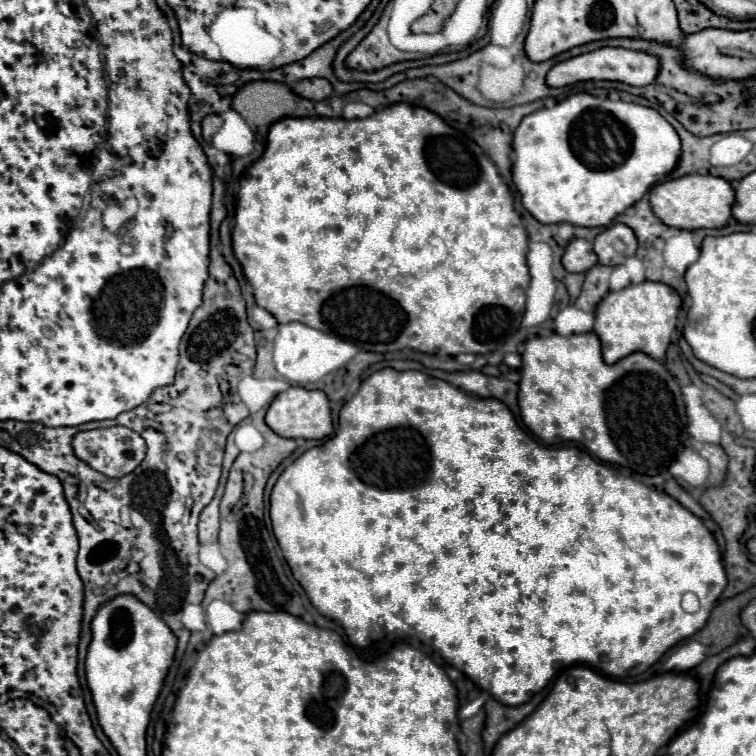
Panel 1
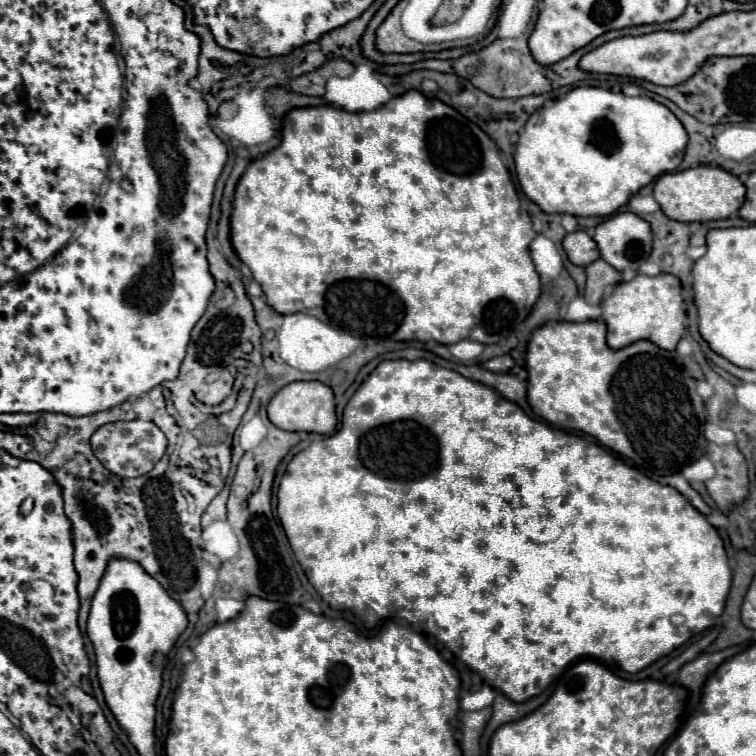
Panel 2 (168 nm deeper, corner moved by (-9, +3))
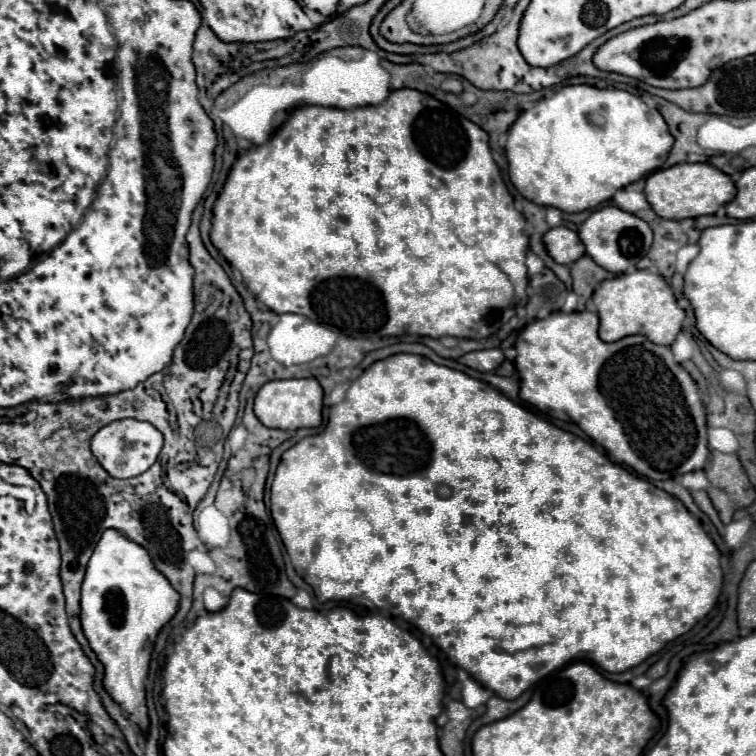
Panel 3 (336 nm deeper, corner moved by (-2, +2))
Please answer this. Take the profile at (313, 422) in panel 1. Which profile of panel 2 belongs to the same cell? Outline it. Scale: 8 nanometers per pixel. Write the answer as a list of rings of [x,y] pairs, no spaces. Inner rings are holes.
[[[295,381],[285,385],[269,403],[267,407],[269,421],[285,431],[315,431],[321,435],[331,435],[337,427],[337,415],[335,415],[335,399],[333,391],[319,383],[319,381]]]

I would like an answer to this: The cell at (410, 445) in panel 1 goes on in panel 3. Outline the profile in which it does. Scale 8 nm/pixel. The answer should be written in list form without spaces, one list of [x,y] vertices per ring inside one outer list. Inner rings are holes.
[[[394,354],[394,356],[388,356],[384,360],[378,360],[374,362],[370,368],[364,370],[362,376],[358,376],[350,388],[346,390],[346,398],[342,404],[336,404],[330,408],[330,416],[328,416],[328,424],[326,428],[320,432],[320,434],[314,434],[314,436],[306,436],[302,438],[298,444],[294,444],[292,448],[288,448],[284,454],[282,454],[282,460],[278,464],[278,470],[276,470],[276,476],[274,476],[274,482],[272,482],[272,504],[270,504],[270,512],[272,512],[272,518],[274,518],[274,524],[280,532],[280,538],[286,546],[286,552],[296,568],[296,572],[304,578],[304,582],[308,582],[312,588],[314,588],[314,594],[320,602],[328,602],[328,600],[338,600],[338,602],[350,602],[350,604],[356,604],[356,606],[364,606],[368,610],[372,608],[388,608],[388,612],[392,616],[400,616],[408,622],[414,622],[416,628],[420,628],[424,634],[428,634],[434,644],[438,648],[442,648],[446,652],[446,656],[460,668],[464,668],[468,674],[472,674],[472,678],[480,684],[484,684],[484,688],[496,692],[500,698],[506,698],[506,700],[514,700],[518,698],[524,690],[528,690],[534,682],[546,678],[550,672],[570,664],[570,662],[576,662],[576,660],[584,660],[584,662],[590,662],[590,664],[596,664],[600,666],[602,670],[606,672],[626,672],[628,668],[634,668],[638,666],[640,662],[644,662],[648,656],[656,654],[660,648],[664,648],[666,642],[678,638],[680,634],[686,634],[696,622],[700,622],[716,604],[718,596],[720,596],[720,588],[722,588],[722,568],[720,568],[720,552],[716,548],[716,544],[712,542],[712,538],[702,530],[700,522],[686,510],[686,506],[672,494],[656,488],[654,484],[650,484],[648,480],[642,480],[638,476],[634,476],[632,472],[624,470],[620,464],[614,464],[606,454],[598,452],[590,442],[586,442],[584,438],[578,438],[566,430],[560,430],[558,426],[546,422],[544,418],[536,416],[534,412],[514,404],[510,398],[506,398],[504,394],[500,394],[494,386],[482,382],[482,380],[476,380],[460,370],[452,370],[448,366],[438,366],[434,364],[432,360],[424,358],[424,356],[418,356],[418,354]],[[674,608],[678,610],[678,618],[668,618],[666,612]]]

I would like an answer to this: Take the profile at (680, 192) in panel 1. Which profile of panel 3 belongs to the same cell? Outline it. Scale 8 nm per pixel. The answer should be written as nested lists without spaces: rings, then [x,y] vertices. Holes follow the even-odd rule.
[[[708,162],[696,164],[676,164],[670,168],[662,168],[652,172],[646,178],[644,194],[652,206],[652,210],[666,220],[684,220],[684,218],[698,218],[706,214],[716,214],[720,206],[730,202],[736,194],[736,186],[728,174],[720,172]]]

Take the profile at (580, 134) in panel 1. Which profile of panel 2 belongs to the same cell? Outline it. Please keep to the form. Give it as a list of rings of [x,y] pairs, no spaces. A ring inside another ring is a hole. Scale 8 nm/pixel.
[[[577,87],[553,105],[537,109],[521,129],[515,147],[517,179],[523,193],[545,213],[609,217],[659,175],[675,171],[683,161],[687,141],[689,137],[681,121],[665,105],[649,97],[627,97],[599,87]]]

